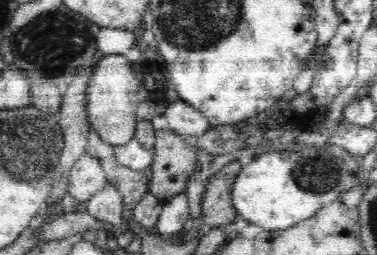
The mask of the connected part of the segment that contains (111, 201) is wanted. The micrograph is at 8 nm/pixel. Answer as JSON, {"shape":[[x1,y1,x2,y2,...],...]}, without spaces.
{"shape":[[107,185,86,202,86,212,98,221,102,221,110,235,116,235,125,225,122,202,120,190]]}

